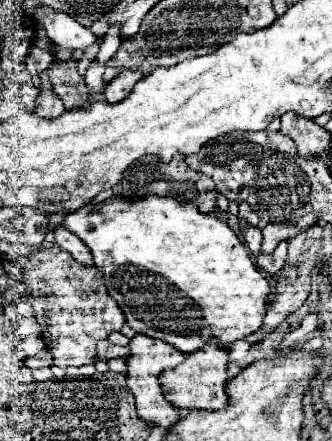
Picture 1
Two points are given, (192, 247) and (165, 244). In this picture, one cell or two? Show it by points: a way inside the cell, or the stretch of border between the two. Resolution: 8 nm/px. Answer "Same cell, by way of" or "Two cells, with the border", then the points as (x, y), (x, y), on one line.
Same cell, by way of (179, 248)

